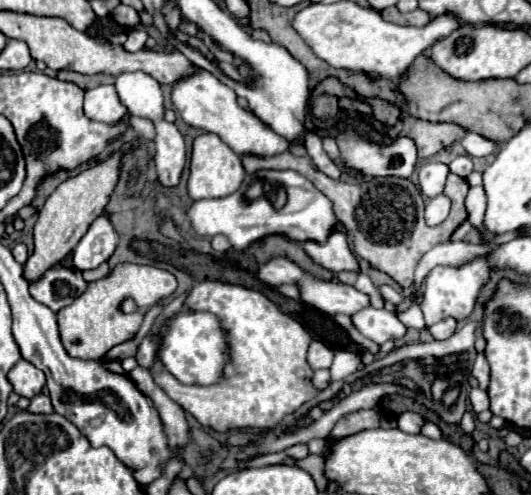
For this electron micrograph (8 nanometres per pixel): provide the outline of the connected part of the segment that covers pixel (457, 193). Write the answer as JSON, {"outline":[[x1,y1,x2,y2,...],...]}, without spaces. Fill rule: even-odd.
{"outline":[[294,145,294,149,288,149,286,155,276,155,276,157,244,155,242,163,248,173,254,173,258,169,294,169,302,173,306,179,310,179,334,203,336,217,346,227,346,235,356,247,356,253,362,259,370,261,372,267,388,273,394,281,400,283,402,289,408,289,414,285,414,271,422,255,428,253,440,241,448,241,454,229,466,219,464,197,468,193,468,183,466,179,452,173,448,175,448,197,452,199,452,211,442,225,428,227,424,223,422,195,408,179,374,177,356,185,348,185,344,181,336,181,320,173,318,167,308,157,306,149,300,145]]}

